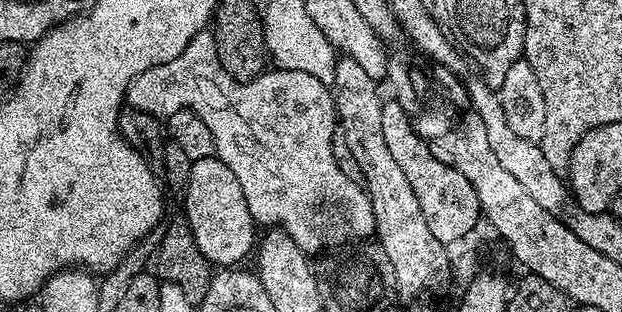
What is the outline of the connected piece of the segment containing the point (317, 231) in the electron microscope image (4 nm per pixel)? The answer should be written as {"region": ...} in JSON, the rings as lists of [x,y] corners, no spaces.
{"region":[[[204,29],[189,40],[173,61],[145,69],[141,77],[133,80],[126,102],[136,111],[160,117],[178,111],[195,111],[209,125],[209,133],[213,133],[215,155],[241,181],[245,205],[249,205],[256,224],[263,226],[264,223],[267,229],[278,228],[304,255],[314,257],[322,247],[339,247],[349,242],[351,235],[355,239],[367,239],[376,234],[373,205],[364,184],[345,177],[341,165],[337,165],[337,157],[333,157],[331,138],[337,130],[335,96],[332,88],[317,77],[299,71],[267,69],[248,83],[238,83],[221,65],[214,34]]]}

